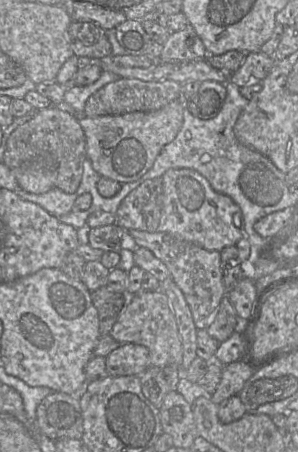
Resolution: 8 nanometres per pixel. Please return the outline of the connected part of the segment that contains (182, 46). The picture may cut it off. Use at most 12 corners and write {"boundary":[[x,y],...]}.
{"boundary":[[188,23],[171,32],[159,58],[166,63],[206,59],[202,40]]}

